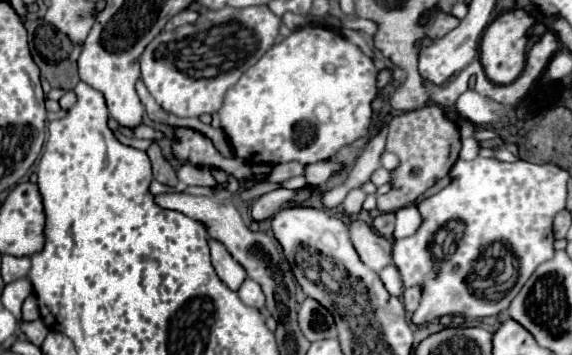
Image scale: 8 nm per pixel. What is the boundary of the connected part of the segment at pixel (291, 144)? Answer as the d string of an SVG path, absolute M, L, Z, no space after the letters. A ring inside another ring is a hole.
M307 25L293 31L279 45L273 45L247 73L243 73L243 77L227 91L219 117L235 155L247 163L277 165L285 161L299 161L309 165L331 159L341 147L367 135L373 119L371 103L375 95L377 75L373 61L341 33ZM317 107L329 109L329 123L319 123L315 113Z

